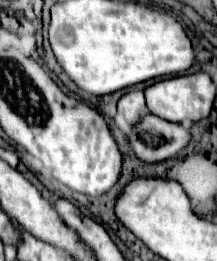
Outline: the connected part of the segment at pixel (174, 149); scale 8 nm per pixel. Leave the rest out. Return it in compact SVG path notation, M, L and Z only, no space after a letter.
M146 114L130 132L130 144L142 162L162 162L174 158L190 144L190 130L182 124Z

